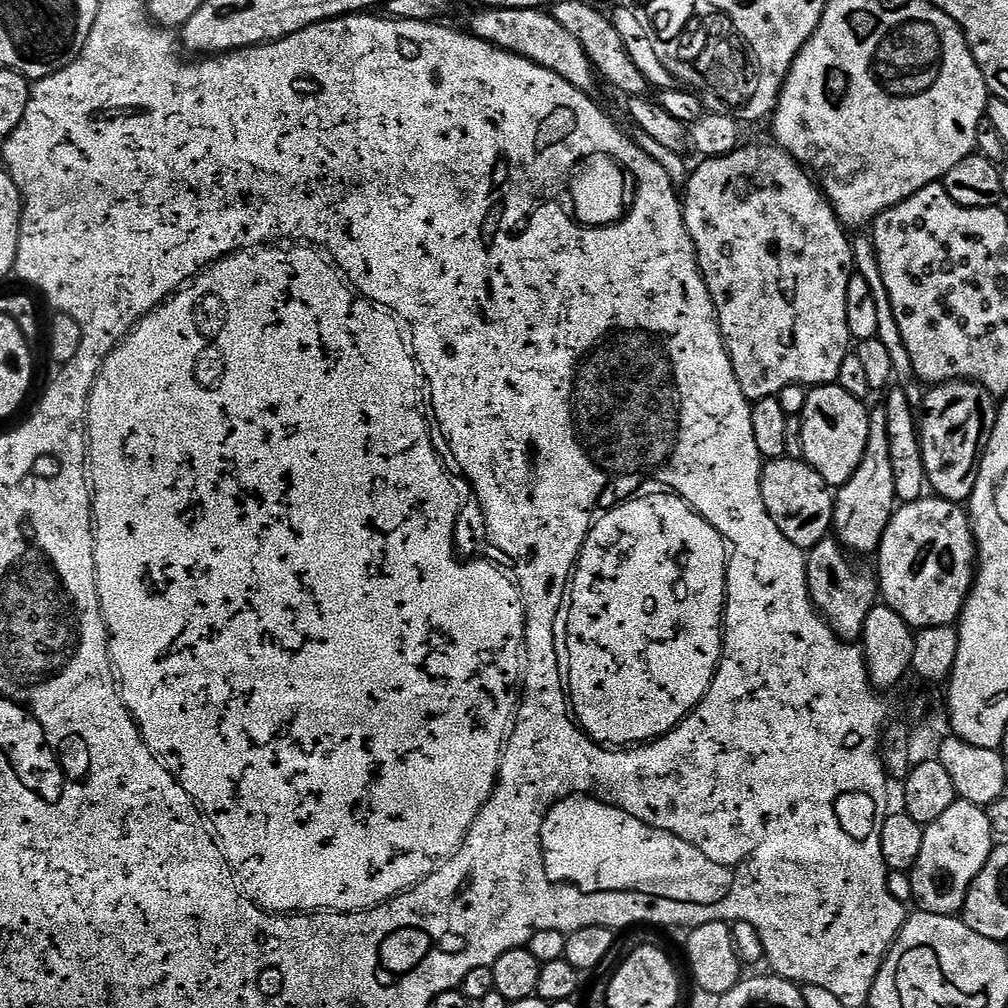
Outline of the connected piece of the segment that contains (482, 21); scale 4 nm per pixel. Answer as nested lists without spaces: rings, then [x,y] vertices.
[[[484,8],[473,18],[470,32],[479,40],[485,40],[504,52],[512,52],[558,74],[558,78],[566,78],[566,82],[588,96],[597,95],[598,73],[592,67],[586,50],[582,50],[582,42],[566,31],[553,18],[551,11],[538,8]]]

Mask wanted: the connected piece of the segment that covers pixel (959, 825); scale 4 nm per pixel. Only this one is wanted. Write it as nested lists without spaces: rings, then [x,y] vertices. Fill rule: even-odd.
[[[956,799],[934,823],[924,828],[922,852],[911,868],[912,895],[923,911],[939,916],[956,916],[964,907],[964,899],[982,866],[990,858],[994,837],[990,818],[981,805]]]

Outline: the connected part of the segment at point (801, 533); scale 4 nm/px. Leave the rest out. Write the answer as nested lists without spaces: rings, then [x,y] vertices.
[[[769,459],[760,473],[762,502],[778,530],[794,542],[794,546],[805,550],[818,546],[818,542],[829,539],[832,532],[833,489],[803,459]]]

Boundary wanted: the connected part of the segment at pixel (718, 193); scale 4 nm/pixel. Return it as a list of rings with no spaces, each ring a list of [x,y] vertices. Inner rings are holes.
[[[767,142],[768,144],[748,144],[733,149],[732,152],[725,156],[710,156],[701,159],[701,164],[697,168],[691,169],[688,183],[682,192],[682,207],[684,209],[684,221],[686,222],[686,230],[690,234],[690,238],[696,247],[696,257],[700,263],[700,273],[704,276],[706,286],[710,290],[710,298],[716,307],[716,317],[720,323],[720,333],[724,339],[724,349],[728,351],[730,362],[734,366],[734,374],[738,378],[738,386],[742,386],[742,394],[750,402],[766,399],[768,397],[779,397],[780,392],[784,392],[787,388],[792,388],[795,384],[808,384],[807,386],[819,386],[821,384],[834,384],[838,378],[838,370],[842,370],[842,358],[846,358],[850,354],[854,341],[850,334],[850,326],[846,322],[846,290],[850,286],[850,278],[854,274],[854,265],[852,263],[852,240],[846,231],[840,219],[836,217],[836,211],[832,208],[832,203],[824,197],[824,191],[821,190],[819,183],[810,175],[807,168],[803,168],[792,155],[785,152],[779,144],[775,142]]]

